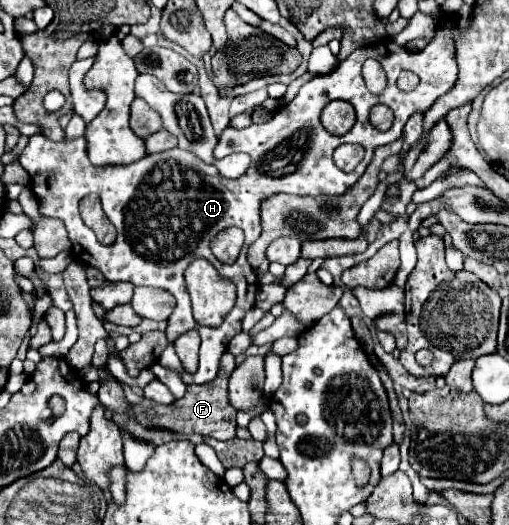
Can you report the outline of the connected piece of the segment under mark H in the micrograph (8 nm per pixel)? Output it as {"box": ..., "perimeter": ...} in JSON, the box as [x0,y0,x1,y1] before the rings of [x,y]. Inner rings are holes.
{"box":[19,22,457,384],"perimeter":[[[445,22],[443,26],[439,26],[435,38],[421,52],[409,52],[407,48],[397,46],[387,38],[377,42],[375,46],[357,48],[337,66],[337,70],[315,76],[313,80],[303,84],[299,94],[289,104],[275,110],[271,120],[251,124],[245,130],[227,128],[219,136],[215,158],[223,158],[233,152],[247,152],[251,156],[251,166],[237,180],[223,178],[213,164],[207,166],[195,154],[181,148],[147,154],[139,162],[127,166],[97,168],[87,158],[85,138],[75,138],[71,142],[51,142],[41,134],[29,138],[19,162],[31,174],[33,192],[39,198],[39,212],[43,216],[63,220],[73,248],[81,248],[91,256],[79,260],[99,268],[111,282],[133,282],[135,286],[165,288],[175,296],[176,306],[167,320],[167,338],[169,342],[173,342],[187,330],[197,330],[201,336],[199,370],[195,374],[187,374],[171,344],[163,350],[159,364],[167,370],[177,372],[185,384],[205,384],[217,376],[219,360],[225,354],[229,340],[241,332],[243,316],[255,306],[259,282],[257,274],[247,262],[247,246],[261,234],[259,204],[275,192],[299,196],[343,194],[357,182],[367,166],[357,166],[357,170],[347,174],[335,166],[333,150],[343,142],[361,144],[369,152],[371,162],[373,150],[377,146],[401,138],[407,118],[415,112],[425,112],[441,94],[445,94],[455,84],[455,80],[457,62],[453,24]],[[367,58],[377,58],[389,80],[387,90],[379,96],[367,90],[361,76],[361,66]],[[401,70],[415,70],[415,74],[421,78],[419,86],[413,92],[399,90],[397,78]],[[331,100],[351,100],[355,106],[357,122],[345,136],[333,136],[321,126],[321,112]],[[377,104],[385,104],[395,112],[395,124],[387,132],[373,128],[373,124],[369,122],[369,112]],[[91,192],[97,192],[101,200],[106,197],[105,214],[112,218],[112,224],[117,228],[117,242],[111,246],[103,246],[95,238],[93,230],[87,228],[79,216],[79,200]],[[229,226],[239,226],[245,232],[245,246],[239,258],[227,266],[213,256],[213,252],[209,250],[209,242],[217,232]],[[195,258],[209,260],[223,278],[233,280],[233,284],[237,286],[237,304],[227,320],[221,324],[221,330],[199,326],[191,316],[191,302],[183,272]]]}

